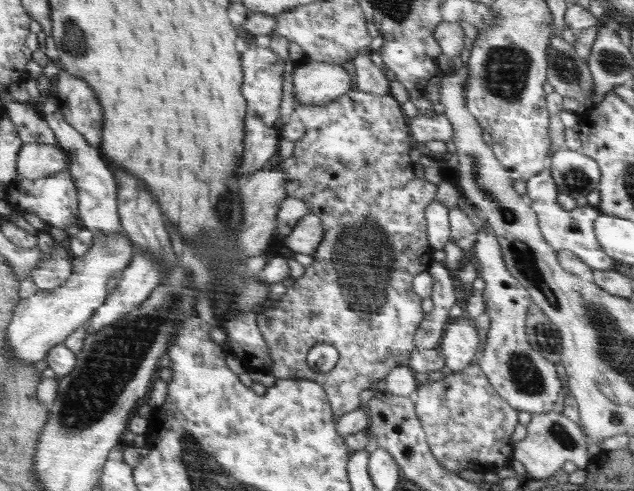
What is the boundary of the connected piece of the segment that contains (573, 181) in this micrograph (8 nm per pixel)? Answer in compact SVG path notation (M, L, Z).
M559 150L551 156L549 166L558 192L573 199L587 197L601 183L601 170L597 162L579 150Z

